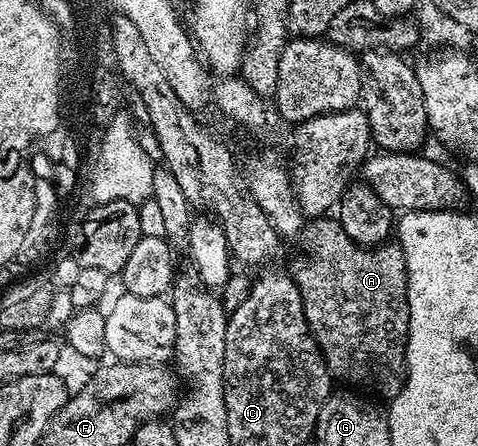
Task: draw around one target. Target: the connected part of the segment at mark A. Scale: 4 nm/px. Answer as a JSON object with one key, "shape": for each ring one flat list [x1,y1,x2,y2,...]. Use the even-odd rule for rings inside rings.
{"shape":[[325,215,309,220,300,235,302,245,306,253,306,259,303,263,298,259,294,265,290,267,291,275,299,288,301,299,303,299,303,307,305,309,305,319,314,339,323,353,325,363,337,380,344,380,356,387,361,392,373,395,380,395,384,399,391,399,398,395,400,389,406,383,406,347,408,333,408,305,407,305,407,263,404,257,403,249,394,241,388,241,384,244,379,244,374,248,364,248,355,244,348,233,345,233,341,223,331,216]]}

